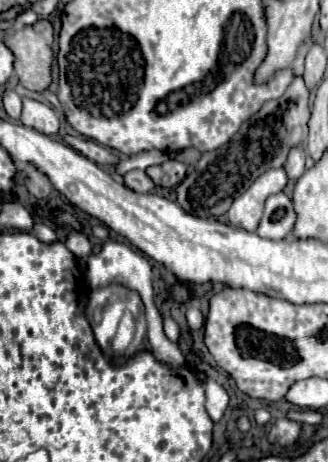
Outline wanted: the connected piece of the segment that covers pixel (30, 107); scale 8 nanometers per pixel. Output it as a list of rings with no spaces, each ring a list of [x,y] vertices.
[[[24,99],[24,109],[22,109],[22,119],[20,119],[26,127],[32,127],[44,135],[56,135],[60,121],[58,115],[54,113],[52,107],[32,101],[32,99]]]

